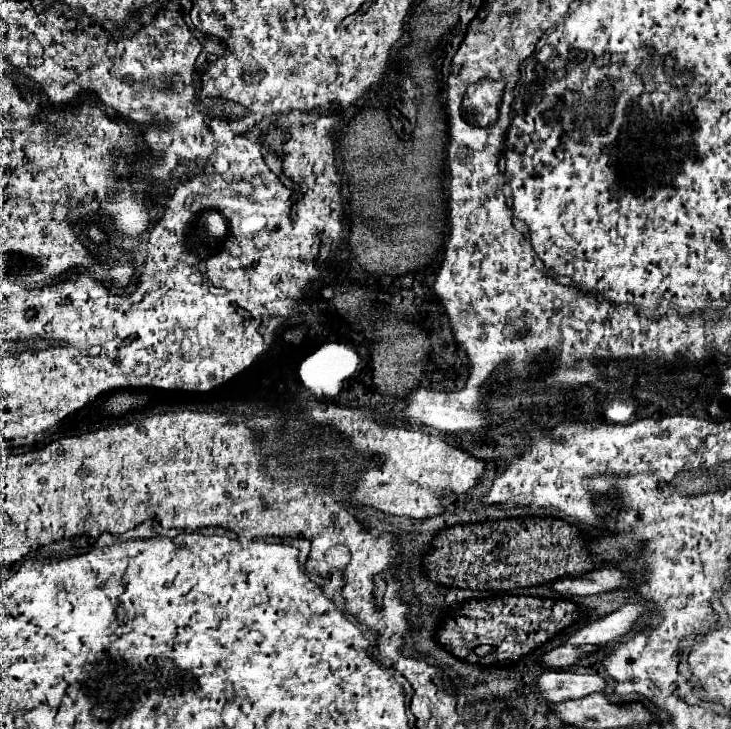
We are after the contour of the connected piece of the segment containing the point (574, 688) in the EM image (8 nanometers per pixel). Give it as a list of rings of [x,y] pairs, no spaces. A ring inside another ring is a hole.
[[[543,671],[539,677],[539,691],[547,701],[583,699],[591,693],[605,691],[607,683],[599,675],[579,675],[567,671]]]

